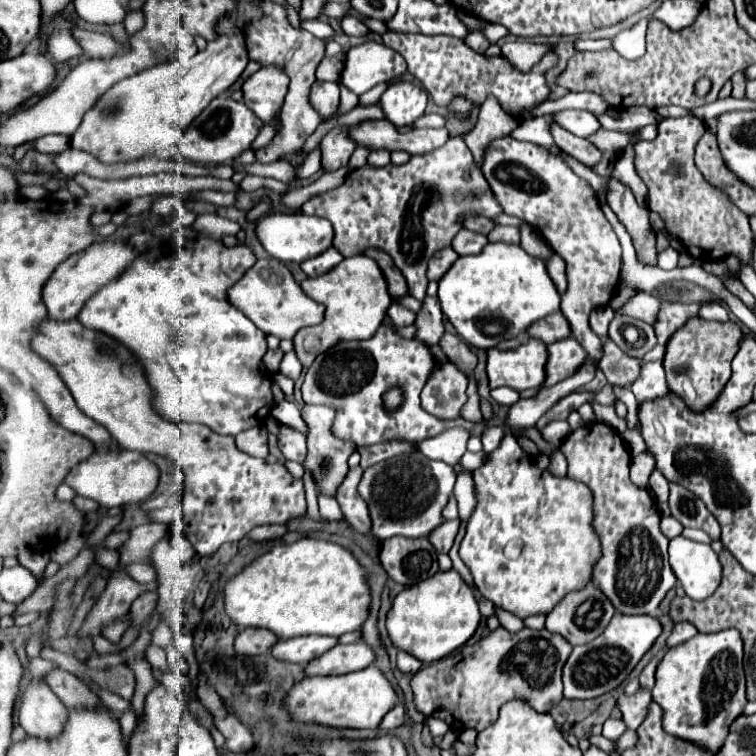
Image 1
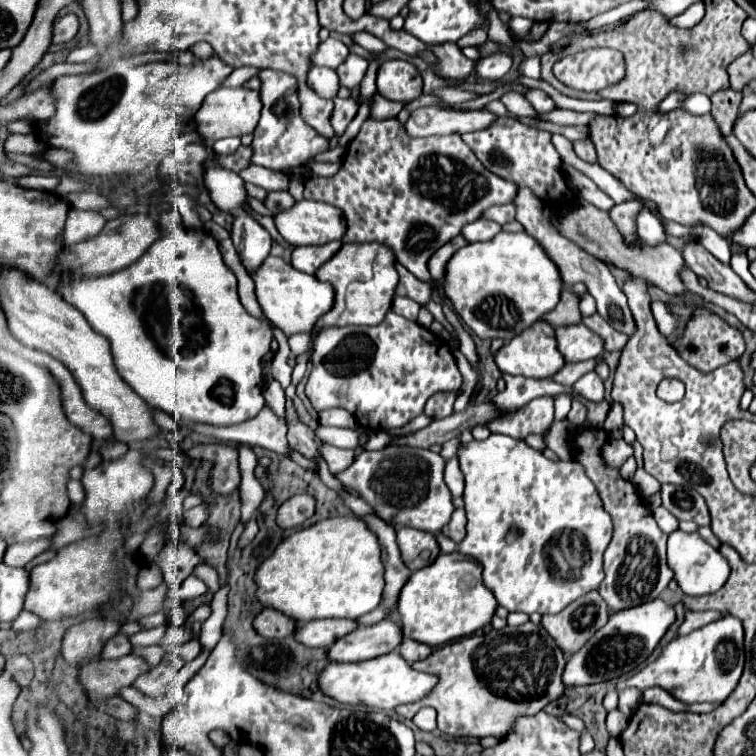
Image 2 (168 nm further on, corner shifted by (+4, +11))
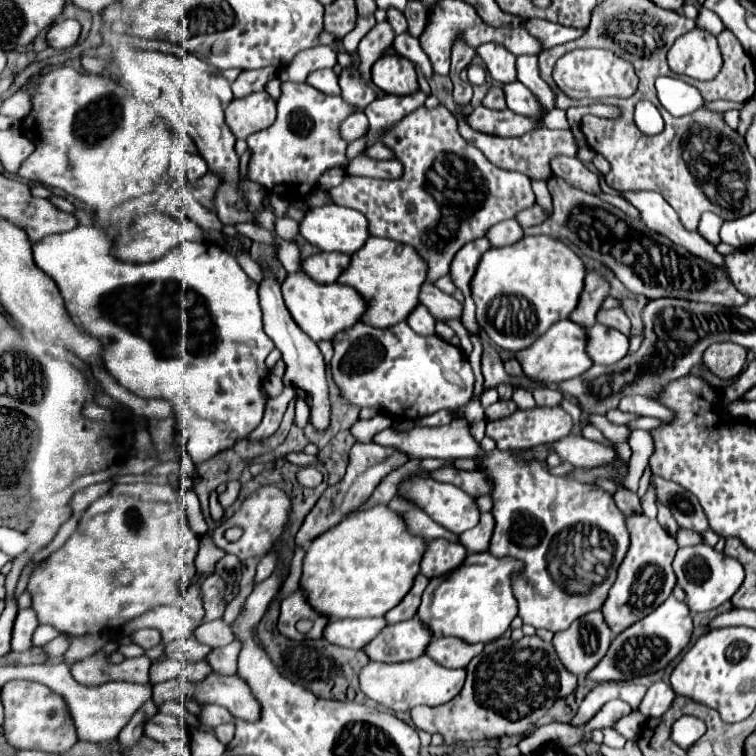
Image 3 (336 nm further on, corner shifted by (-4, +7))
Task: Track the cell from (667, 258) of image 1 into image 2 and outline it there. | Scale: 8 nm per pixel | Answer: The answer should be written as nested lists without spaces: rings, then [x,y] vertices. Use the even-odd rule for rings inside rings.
[[[641,208],[641,212],[637,214],[637,234],[651,246],[661,244],[661,240],[665,240],[661,224],[647,208]]]

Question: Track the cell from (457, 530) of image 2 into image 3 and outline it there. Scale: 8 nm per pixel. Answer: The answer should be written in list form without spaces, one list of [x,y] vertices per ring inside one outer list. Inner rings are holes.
[[[489,512],[481,514],[475,528],[465,530],[459,540],[467,548],[467,552],[485,552],[489,548],[489,536],[493,532],[493,516]]]

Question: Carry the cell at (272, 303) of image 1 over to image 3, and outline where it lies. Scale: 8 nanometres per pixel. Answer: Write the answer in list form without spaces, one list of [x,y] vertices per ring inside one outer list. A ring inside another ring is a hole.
[[[289,272],[281,284],[281,290],[289,314],[293,316],[297,326],[315,342],[331,340],[339,330],[353,326],[355,322],[359,322],[361,314],[367,308],[357,290],[343,284],[317,284],[303,272]]]

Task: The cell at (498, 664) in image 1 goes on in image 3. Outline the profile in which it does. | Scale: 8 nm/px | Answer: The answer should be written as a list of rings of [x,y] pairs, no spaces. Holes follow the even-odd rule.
[[[501,636],[487,642],[483,652],[477,654],[465,670],[465,686],[453,700],[435,708],[417,706],[411,710],[415,728],[429,734],[443,734],[445,744],[459,740],[487,740],[505,734],[531,736],[537,720],[559,698],[565,698],[577,690],[577,676],[561,664],[553,644],[543,642],[539,636],[523,636],[519,642]]]

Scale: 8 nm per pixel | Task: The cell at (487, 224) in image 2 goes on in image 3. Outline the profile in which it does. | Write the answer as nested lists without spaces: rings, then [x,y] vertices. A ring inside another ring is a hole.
[[[503,220],[501,224],[489,228],[485,236],[491,242],[491,246],[509,246],[523,238],[523,228],[515,220]]]

